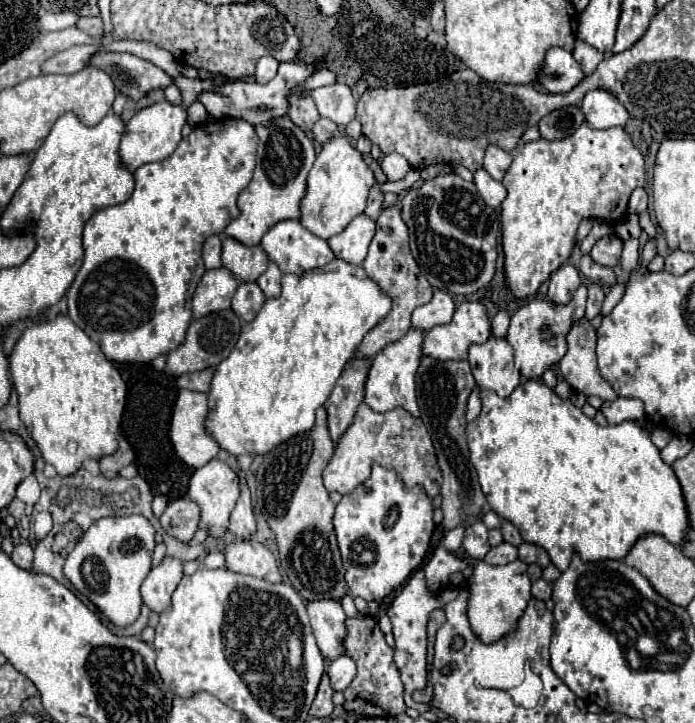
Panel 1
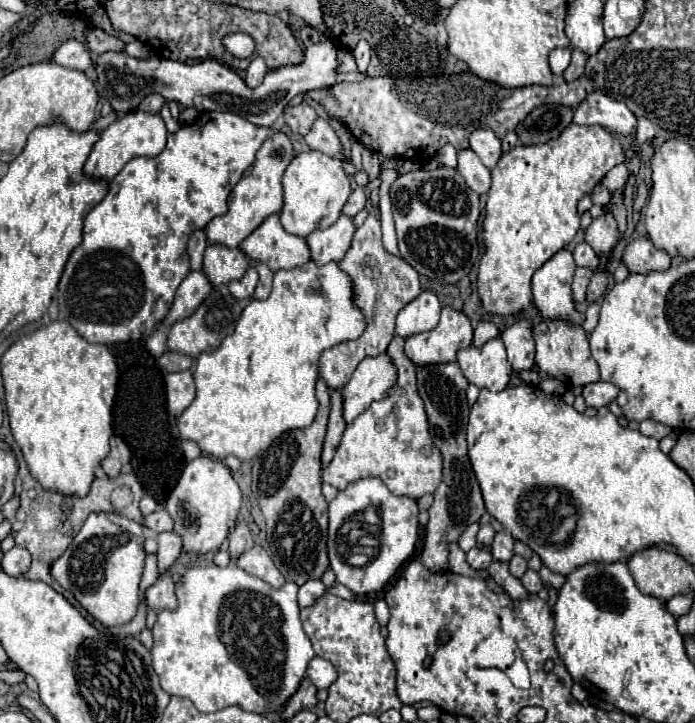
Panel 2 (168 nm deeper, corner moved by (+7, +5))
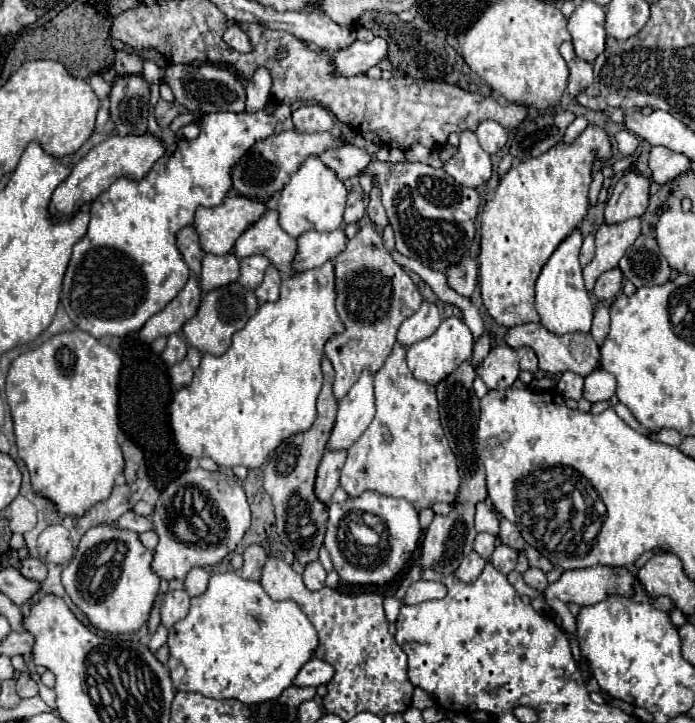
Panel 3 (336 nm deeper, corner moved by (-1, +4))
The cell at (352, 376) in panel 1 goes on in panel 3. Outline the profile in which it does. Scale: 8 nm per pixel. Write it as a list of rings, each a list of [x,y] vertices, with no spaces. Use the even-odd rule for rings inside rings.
[[[344,450],[326,452],[322,456],[322,462],[320,462],[318,472],[316,472],[316,484],[314,484],[316,498],[322,504],[330,504],[332,494],[338,488],[338,478],[340,478],[340,470],[344,466],[344,460],[346,460],[346,452]]]

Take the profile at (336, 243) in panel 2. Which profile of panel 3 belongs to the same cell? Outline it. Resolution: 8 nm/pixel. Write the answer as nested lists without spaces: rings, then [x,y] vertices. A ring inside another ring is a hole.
[[[344,228],[332,232],[318,232],[310,230],[296,238],[296,256],[292,260],[292,270],[304,272],[310,268],[318,268],[328,260],[334,260],[346,248]]]

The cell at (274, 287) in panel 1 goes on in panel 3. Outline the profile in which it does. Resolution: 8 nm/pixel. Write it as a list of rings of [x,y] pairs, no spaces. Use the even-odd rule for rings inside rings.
[[[274,266],[266,268],[264,282],[256,288],[256,296],[260,302],[276,302],[280,296],[280,272]]]

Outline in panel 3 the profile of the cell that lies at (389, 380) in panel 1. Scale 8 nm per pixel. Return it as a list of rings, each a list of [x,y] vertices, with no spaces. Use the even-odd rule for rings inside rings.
[[[364,372],[350,392],[338,402],[338,416],[326,450],[348,450],[374,418],[374,376]]]

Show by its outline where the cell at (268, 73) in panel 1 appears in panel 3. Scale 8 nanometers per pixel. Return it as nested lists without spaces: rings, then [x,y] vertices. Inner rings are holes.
[[[258,68],[254,78],[246,86],[246,112],[258,112],[270,100],[272,78],[266,68]]]

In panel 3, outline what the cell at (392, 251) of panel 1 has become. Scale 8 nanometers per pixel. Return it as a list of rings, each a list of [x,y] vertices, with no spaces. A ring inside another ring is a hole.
[[[374,224],[360,228],[358,234],[348,240],[344,252],[340,252],[340,256],[334,260],[334,270],[336,312],[344,324],[344,332],[328,340],[326,356],[336,370],[332,388],[336,400],[340,400],[348,394],[364,370],[374,374],[382,368],[396,342],[400,324],[420,308],[422,296],[410,276],[392,260],[392,254],[384,248],[382,236]]]

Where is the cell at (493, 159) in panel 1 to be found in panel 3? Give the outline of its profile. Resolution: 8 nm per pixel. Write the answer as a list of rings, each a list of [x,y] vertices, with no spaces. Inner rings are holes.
[[[484,120],[478,124],[476,128],[476,136],[480,146],[488,152],[488,154],[496,154],[500,148],[504,148],[506,144],[506,128],[500,126],[494,120]]]

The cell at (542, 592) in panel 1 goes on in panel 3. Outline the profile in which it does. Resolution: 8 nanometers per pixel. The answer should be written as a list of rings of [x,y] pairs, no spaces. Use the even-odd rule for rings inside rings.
[[[528,568],[528,570],[522,574],[522,578],[524,578],[524,582],[526,582],[528,586],[532,586],[532,588],[536,588],[536,590],[540,590],[540,592],[544,592],[546,586],[548,586],[546,574],[544,574],[542,570],[538,570],[538,568]]]

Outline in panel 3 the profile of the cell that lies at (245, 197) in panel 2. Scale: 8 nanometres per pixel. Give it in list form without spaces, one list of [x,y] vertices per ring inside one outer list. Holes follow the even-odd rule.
[[[228,194],[222,204],[212,206],[212,208],[198,208],[196,216],[194,216],[194,230],[200,238],[200,248],[204,252],[216,254],[216,256],[224,256],[232,250],[236,238],[250,226],[254,224],[266,210],[266,204],[248,200],[244,196],[236,196],[236,194]]]

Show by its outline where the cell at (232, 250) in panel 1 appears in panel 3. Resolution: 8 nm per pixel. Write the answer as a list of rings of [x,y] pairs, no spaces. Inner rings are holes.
[[[206,254],[202,258],[202,272],[200,272],[202,292],[210,292],[214,288],[236,282],[238,276],[240,276],[240,264],[234,254],[224,254],[224,256]]]

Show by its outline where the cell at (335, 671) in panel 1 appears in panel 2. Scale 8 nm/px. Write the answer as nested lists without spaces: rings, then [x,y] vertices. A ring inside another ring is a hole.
[[[314,657],[308,665],[308,671],[306,675],[310,677],[310,681],[318,687],[318,689],[326,689],[330,687],[334,681],[336,681],[336,667],[332,667],[332,663],[328,663],[326,659],[320,659],[320,657]]]

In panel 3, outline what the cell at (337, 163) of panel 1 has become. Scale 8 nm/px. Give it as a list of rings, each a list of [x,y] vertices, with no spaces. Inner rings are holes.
[[[310,156],[300,170],[290,178],[288,186],[280,192],[278,200],[278,216],[280,216],[280,226],[286,234],[292,238],[298,238],[300,234],[308,230],[336,230],[342,226],[342,214],[346,208],[346,196],[348,190],[346,186],[338,180],[338,176],[326,168],[320,158]]]

